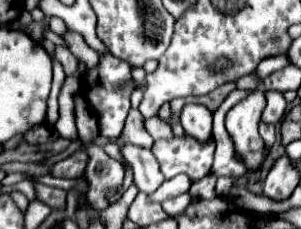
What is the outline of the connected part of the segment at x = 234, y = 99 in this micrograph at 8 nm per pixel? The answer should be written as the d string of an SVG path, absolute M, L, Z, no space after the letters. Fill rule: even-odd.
M233 90L213 113L212 133L216 148L211 172L217 177L229 176L238 178L247 173L245 165L234 158L235 149L225 127L225 116L231 107L246 98L249 93L250 90Z

